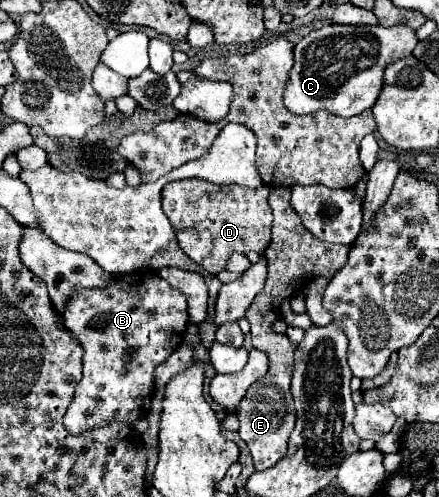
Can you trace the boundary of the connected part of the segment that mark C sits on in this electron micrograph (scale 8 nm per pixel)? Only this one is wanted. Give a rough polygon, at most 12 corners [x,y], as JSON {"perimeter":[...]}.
{"perimeter":[[324,25],[294,49],[284,105],[340,117],[374,105],[406,25]]}

